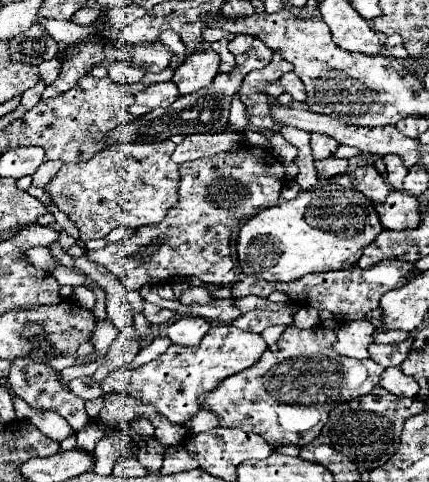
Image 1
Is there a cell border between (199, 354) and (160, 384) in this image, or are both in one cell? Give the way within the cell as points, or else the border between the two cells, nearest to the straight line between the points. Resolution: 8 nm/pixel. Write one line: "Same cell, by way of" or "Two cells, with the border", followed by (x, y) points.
Same cell, by way of (193, 361), (170, 366), (160, 371)

